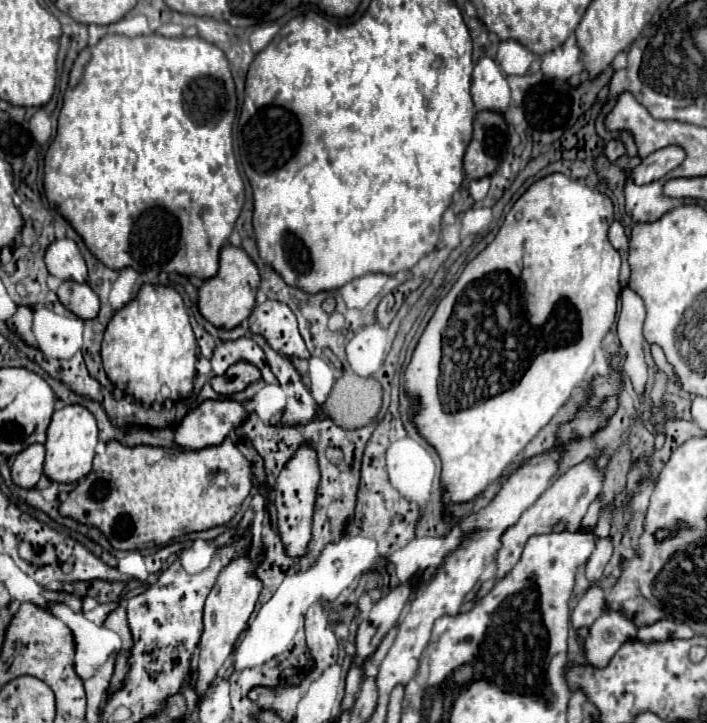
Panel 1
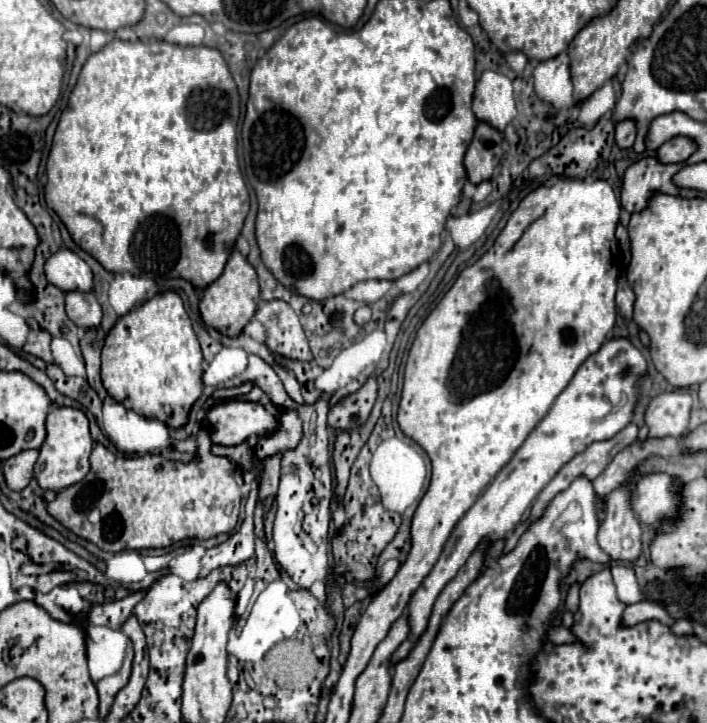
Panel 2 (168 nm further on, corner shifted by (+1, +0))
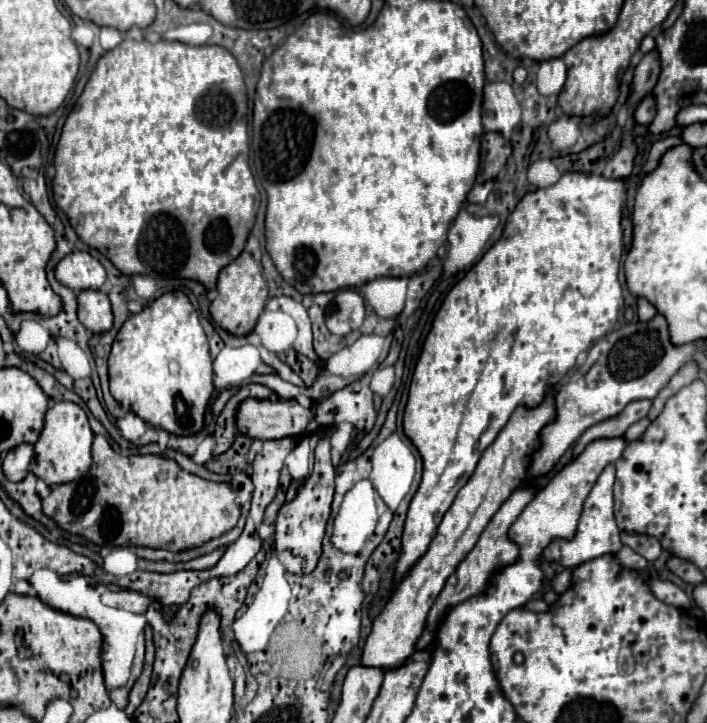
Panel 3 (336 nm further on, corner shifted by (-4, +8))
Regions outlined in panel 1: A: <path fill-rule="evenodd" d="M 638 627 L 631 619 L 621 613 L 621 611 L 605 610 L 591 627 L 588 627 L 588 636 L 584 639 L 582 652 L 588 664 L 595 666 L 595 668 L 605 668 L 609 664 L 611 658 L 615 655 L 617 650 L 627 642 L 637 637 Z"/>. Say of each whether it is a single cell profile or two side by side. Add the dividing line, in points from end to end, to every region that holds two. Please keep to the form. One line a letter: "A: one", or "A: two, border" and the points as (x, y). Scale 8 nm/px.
A: one

